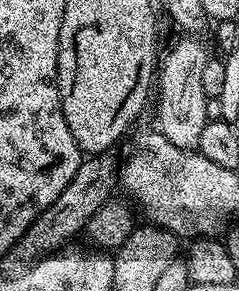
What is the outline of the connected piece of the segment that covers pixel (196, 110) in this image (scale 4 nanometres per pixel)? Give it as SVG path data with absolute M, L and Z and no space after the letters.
M180 37L176 44L168 51L168 56L163 56L158 67L158 91L160 87L160 134L170 141L170 145L178 145L178 149L191 151L199 148L202 129L209 123L207 119L207 101L209 95L202 89L202 69L206 69L210 52L199 43L196 37Z

